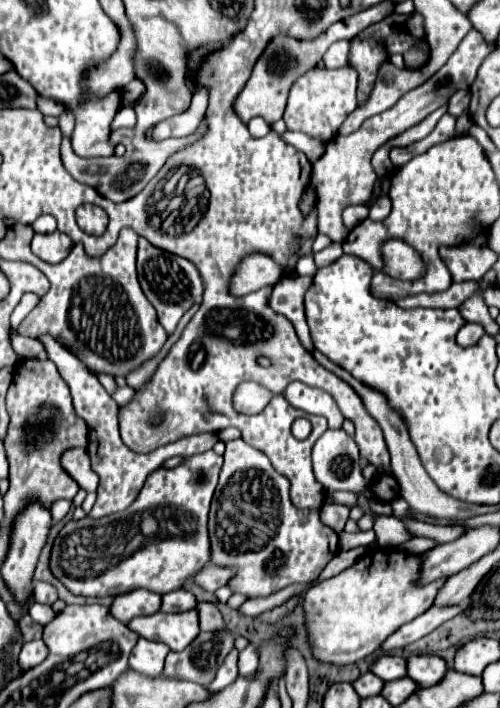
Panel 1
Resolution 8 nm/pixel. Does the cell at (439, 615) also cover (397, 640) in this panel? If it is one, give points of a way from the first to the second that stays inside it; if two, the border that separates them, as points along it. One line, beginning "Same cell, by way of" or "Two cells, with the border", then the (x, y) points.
Same cell, by way of (416, 630)

